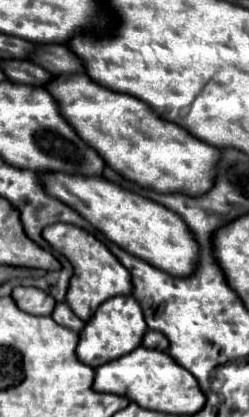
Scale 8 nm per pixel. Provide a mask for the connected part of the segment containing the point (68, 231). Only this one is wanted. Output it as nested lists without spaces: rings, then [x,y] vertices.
[[[50,224],[46,226],[46,230],[42,232],[42,236],[48,240],[48,244],[58,250],[60,254],[64,254],[70,264],[74,266],[74,276],[70,280],[70,288],[66,294],[66,302],[70,304],[70,308],[74,310],[74,314],[78,318],[82,318],[84,322],[88,322],[92,318],[92,314],[96,312],[96,308],[112,298],[112,296],[126,296],[132,292],[132,280],[130,280],[130,272],[118,262],[118,258],[114,258],[114,254],[90,232],[74,226],[74,224]]]

